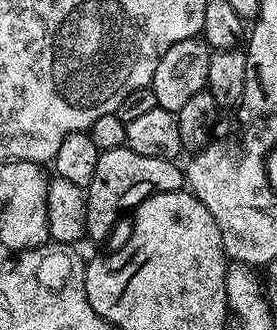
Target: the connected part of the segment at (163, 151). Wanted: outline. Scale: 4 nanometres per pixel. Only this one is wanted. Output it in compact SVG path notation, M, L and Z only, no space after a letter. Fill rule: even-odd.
M200 36L178 40L173 46L166 48L166 56L162 56L158 60L158 68L152 77L151 88L156 97L157 105L150 108L150 112L126 123L126 144L134 152L138 152L138 156L179 159L178 156L182 154L184 145L182 144L182 136L178 136L178 120L173 112L180 110L182 104L186 104L186 100L190 100L190 96L194 96L199 90L207 87L208 69L212 55L213 51L208 43ZM132 134L138 134L140 148L142 148L142 144L158 144L158 146L152 146L156 150L152 150L152 152L140 150L138 144L134 144Z

